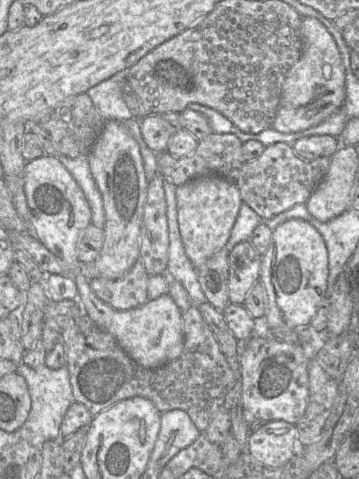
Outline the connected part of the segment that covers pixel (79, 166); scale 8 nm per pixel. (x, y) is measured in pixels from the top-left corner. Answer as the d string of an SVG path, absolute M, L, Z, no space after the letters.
M58 155L58 159L82 189L91 209L92 224L99 229L104 229L105 211L102 195L91 174L88 156L69 158L65 155Z

